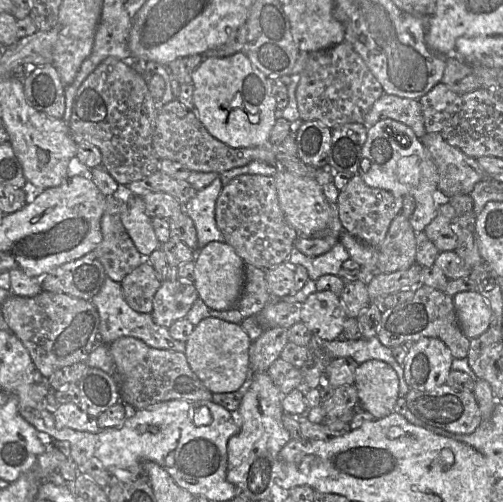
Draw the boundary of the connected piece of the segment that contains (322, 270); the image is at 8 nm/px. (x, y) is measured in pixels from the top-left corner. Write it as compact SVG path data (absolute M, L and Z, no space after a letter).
M338 241L328 252L315 257L306 256L294 247L286 263L290 266L304 266L309 279L316 281L322 275L338 275L342 263L348 258L350 258L348 251Z

